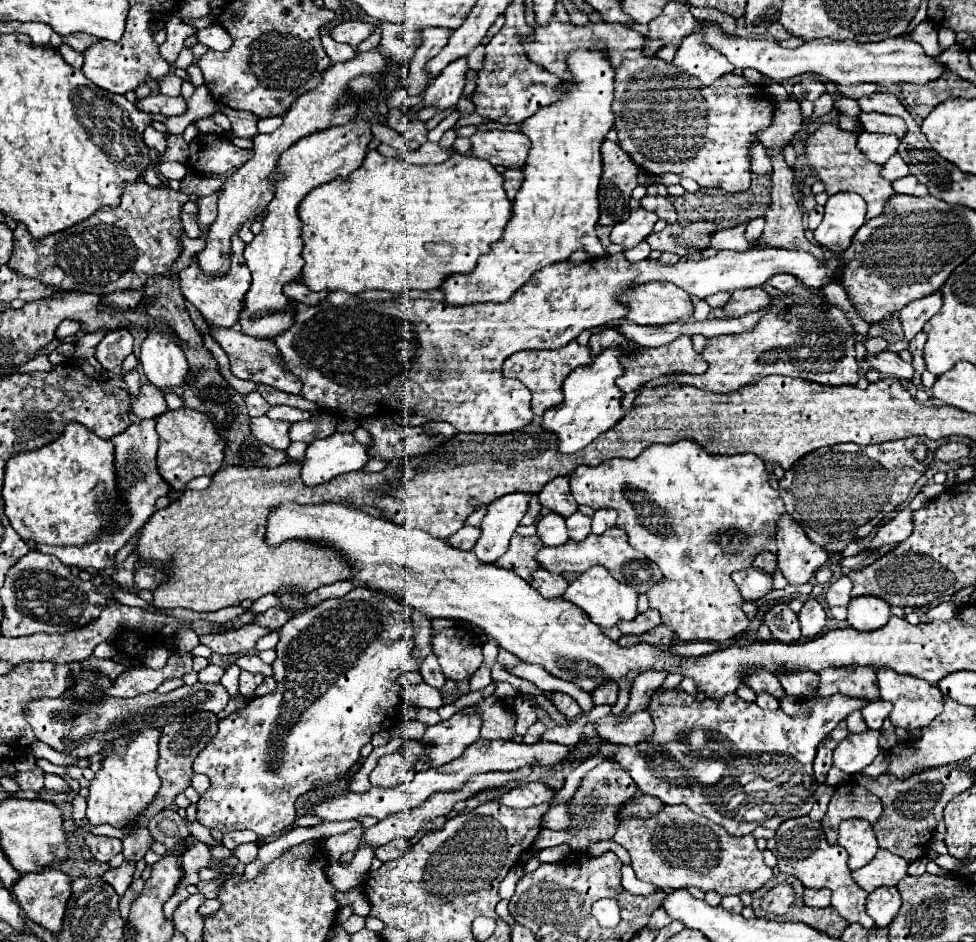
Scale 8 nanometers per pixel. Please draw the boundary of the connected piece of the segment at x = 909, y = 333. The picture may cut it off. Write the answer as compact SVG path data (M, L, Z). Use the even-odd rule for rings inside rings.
M935 292L931 296L925 296L925 298L919 298L915 302L911 302L909 306L905 306L901 312L899 312L899 318L901 318L901 324L903 324L903 332L905 332L905 338L895 342L895 344L889 344L887 350L899 354L903 350L909 348L909 342L915 338L915 334L919 334L925 326L925 322L941 308L941 292Z

